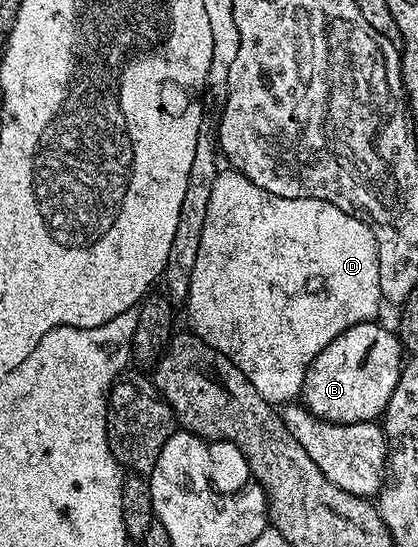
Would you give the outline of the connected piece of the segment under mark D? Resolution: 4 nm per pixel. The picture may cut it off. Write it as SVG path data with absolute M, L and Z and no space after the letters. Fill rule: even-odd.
M234 171L220 172L219 178L213 183L213 191L209 191L209 211L205 211L205 227L201 230L201 247L197 247L197 263L193 267L193 279L189 283L189 291L187 292L187 300L185 308L187 308L187 317L191 320L189 325L190 332L200 337L205 343L209 343L209 347L213 347L221 355L225 355L231 360L236 367L245 375L245 379L249 379L249 383L253 383L253 387L257 387L257 395L261 395L266 401L272 403L291 403L302 394L303 384L305 383L305 375L307 368L313 363L313 359L317 355L321 355L321 351L325 351L325 347L329 347L329 343L333 343L333 339L337 339L337 335L341 335L341 331L345 331L349 327L353 327L357 323L365 323L366 321L374 321L380 315L379 305L384 304L381 295L381 275L379 274L379 260L377 259L377 243L371 228L361 219L357 219L353 215L349 215L345 211L341 211L341 207L335 207L335 241L319 241L319 203L321 199L313 199L312 197L298 197L297 199L289 199L288 197L275 197L272 193L267 193L261 187L257 187L257 183L253 183L244 173Z

